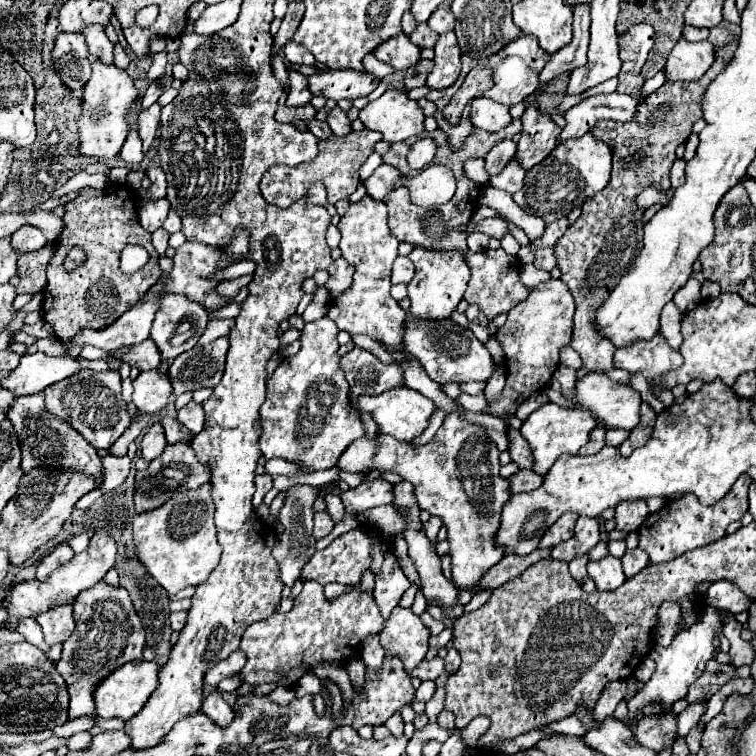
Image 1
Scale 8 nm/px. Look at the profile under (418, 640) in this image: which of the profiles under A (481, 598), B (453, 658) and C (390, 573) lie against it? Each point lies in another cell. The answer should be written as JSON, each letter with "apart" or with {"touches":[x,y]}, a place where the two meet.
{"A":"apart","B":"apart","C":{"touches":[392,612]}}

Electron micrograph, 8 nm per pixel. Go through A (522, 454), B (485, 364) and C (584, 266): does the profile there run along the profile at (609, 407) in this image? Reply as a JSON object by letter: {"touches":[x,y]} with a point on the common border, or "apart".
{"A":"apart","B":"apart","C":{"touches":[610,377]}}

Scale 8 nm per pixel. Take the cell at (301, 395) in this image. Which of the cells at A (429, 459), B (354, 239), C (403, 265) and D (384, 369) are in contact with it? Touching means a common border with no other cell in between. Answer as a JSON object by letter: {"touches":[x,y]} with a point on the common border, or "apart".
{"A":{"touches":[348,447]},"B":{"touches":[333,322]},"C":"apart","D":{"touches":[346,381]}}

